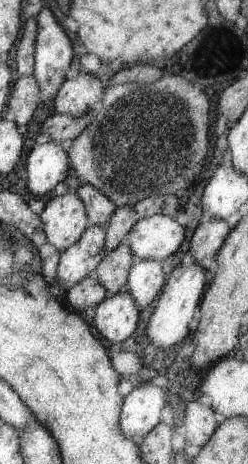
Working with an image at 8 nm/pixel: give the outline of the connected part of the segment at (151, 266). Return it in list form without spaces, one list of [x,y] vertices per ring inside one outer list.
[[[137,260],[129,271],[128,291],[133,295],[134,300],[146,309],[148,304],[164,290],[164,272],[160,261]]]

